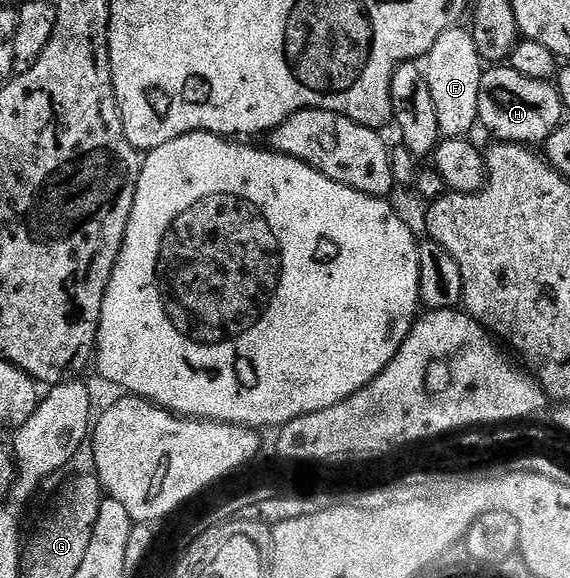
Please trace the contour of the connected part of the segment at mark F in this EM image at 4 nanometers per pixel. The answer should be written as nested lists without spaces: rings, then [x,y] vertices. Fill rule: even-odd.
[[[468,27],[448,28],[431,46],[424,65],[427,86],[431,86],[431,99],[435,101],[435,114],[439,114],[439,130],[445,138],[465,138],[479,124],[479,90],[483,61],[475,50],[475,38]]]

